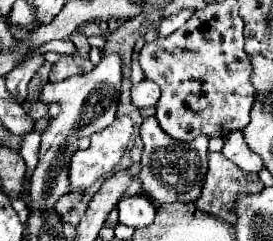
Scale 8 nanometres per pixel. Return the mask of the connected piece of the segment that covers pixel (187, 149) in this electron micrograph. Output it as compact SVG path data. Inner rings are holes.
M154 116L144 118L140 126L140 136L144 142L142 152L142 168L140 168L140 182L142 182L142 194L146 194L154 204L162 206L168 202L194 202L198 200L202 192L202 184L208 170L208 136L198 136L190 144L182 144L180 140L174 140L172 136L166 136L162 132L158 120Z

